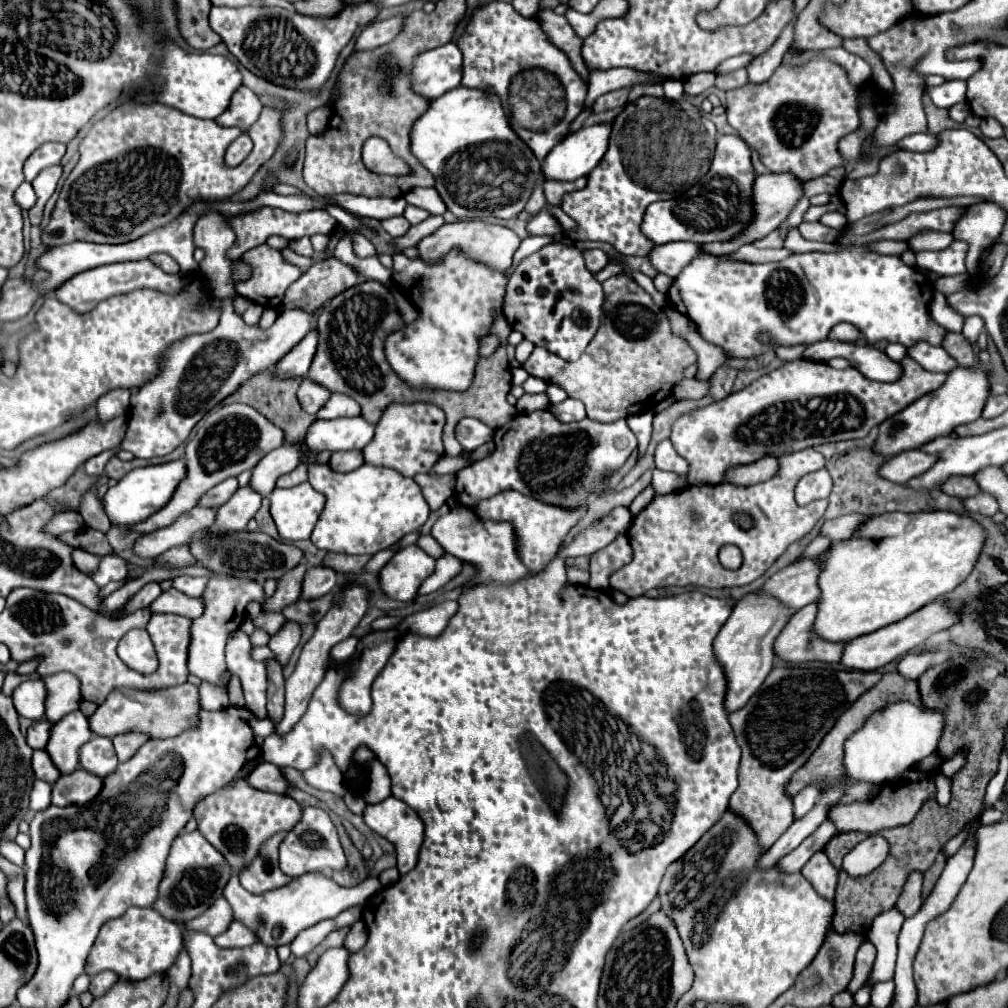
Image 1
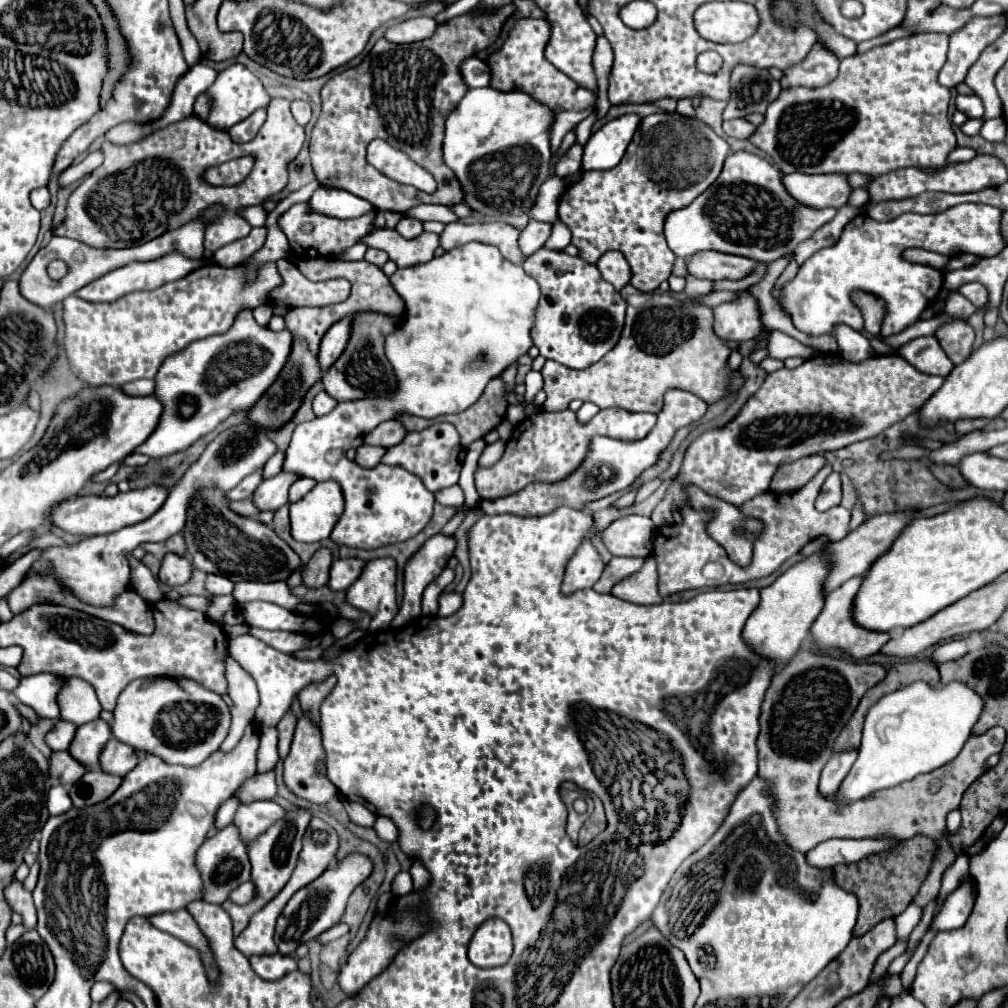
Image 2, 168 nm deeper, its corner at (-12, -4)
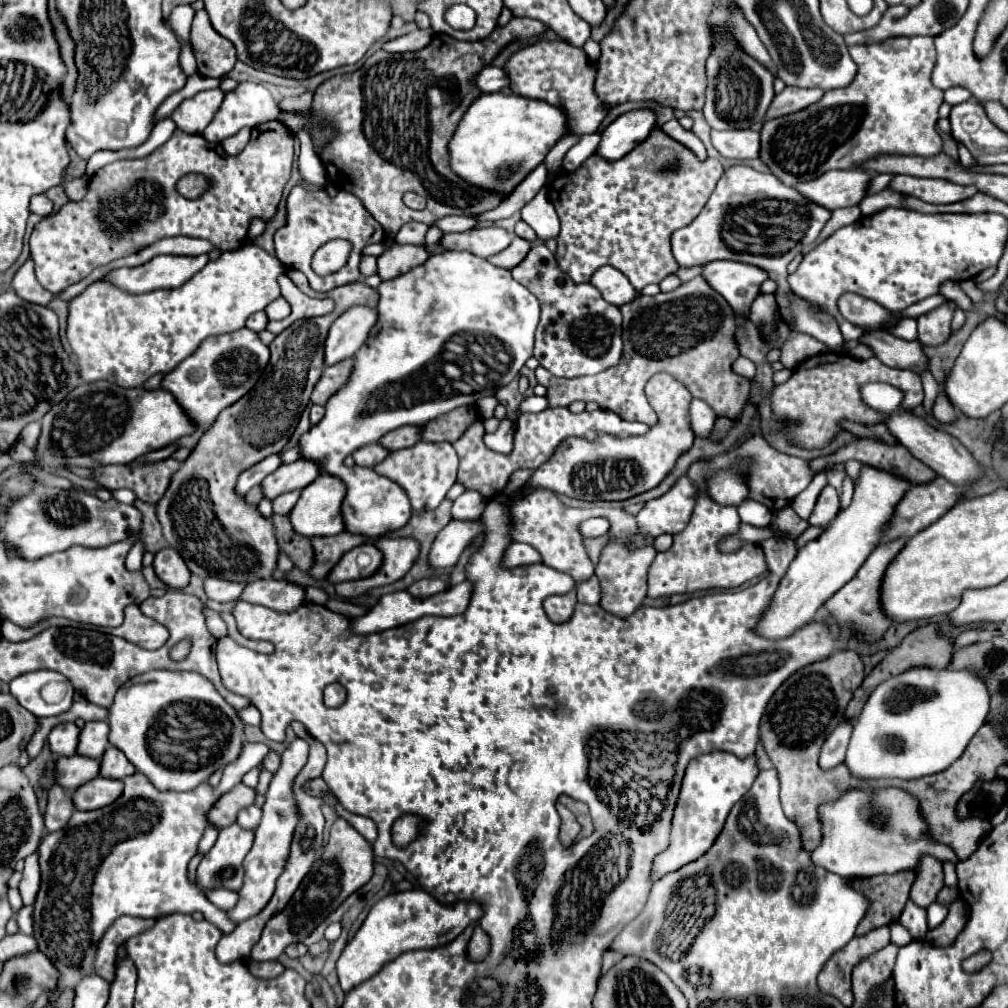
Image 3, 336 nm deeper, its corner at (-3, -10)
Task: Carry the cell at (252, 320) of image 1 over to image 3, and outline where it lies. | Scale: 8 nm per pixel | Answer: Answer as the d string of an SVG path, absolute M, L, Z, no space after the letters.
M259 311L259 313L253 313L249 319L247 319L247 327L249 329L253 329L253 331L263 331L265 329L265 325L267 325L267 315L265 315L265 311Z

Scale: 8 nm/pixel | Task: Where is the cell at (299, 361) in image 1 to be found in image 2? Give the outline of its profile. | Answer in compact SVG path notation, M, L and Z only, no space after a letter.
M340 319L330 327L328 333L324 333L320 341L320 351L318 351L318 365L320 371L328 371L328 367L340 357L340 353L346 347L350 335L350 319Z

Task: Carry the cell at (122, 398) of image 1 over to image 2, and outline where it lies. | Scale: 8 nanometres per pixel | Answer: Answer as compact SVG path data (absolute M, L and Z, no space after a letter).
M140 379L140 381L132 381L120 387L126 395L152 395L154 393L154 381L150 379Z

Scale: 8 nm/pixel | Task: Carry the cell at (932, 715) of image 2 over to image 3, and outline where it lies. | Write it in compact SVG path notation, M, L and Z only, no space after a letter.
M915 667L903 671L883 681L883 685L877 685L877 689L869 695L863 711L853 723L853 735L849 741L845 763L851 769L851 773L861 779L919 779L925 775L935 775L939 771L945 771L963 755L971 737L987 721L987 715L989 693L985 681L977 673L969 669L955 671L949 667Z

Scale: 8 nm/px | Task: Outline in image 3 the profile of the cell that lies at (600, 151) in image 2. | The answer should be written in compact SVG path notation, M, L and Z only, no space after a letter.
M633 109L619 115L603 133L597 153L607 159L615 161L625 157L635 145L645 141L651 129L657 127L657 115L651 109Z

